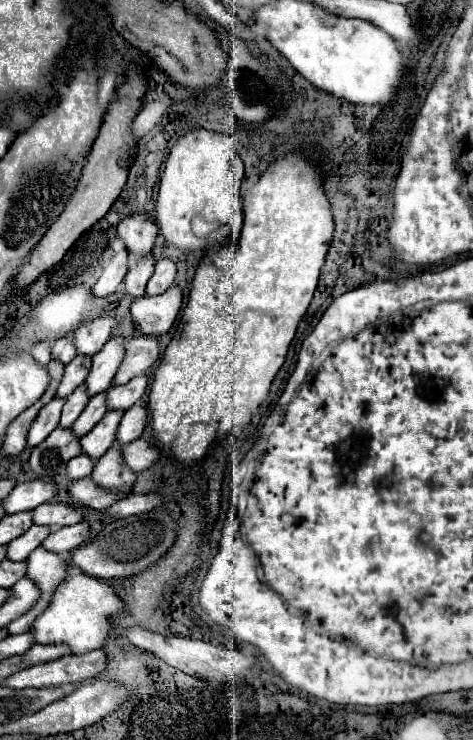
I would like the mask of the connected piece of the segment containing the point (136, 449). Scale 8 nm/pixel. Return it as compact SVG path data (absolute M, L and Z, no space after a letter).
M137 439L129 445L123 445L121 455L123 455L123 461L127 463L127 467L131 471L139 473L143 469L149 469L157 461L159 449L155 445L151 445L147 439Z

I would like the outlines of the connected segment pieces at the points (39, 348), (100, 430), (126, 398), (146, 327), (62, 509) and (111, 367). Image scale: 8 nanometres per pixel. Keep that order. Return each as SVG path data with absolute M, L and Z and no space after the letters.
M35 343L31 349L31 355L35 361L39 361L39 365L47 365L51 361L51 345L49 343Z
M105 413L105 417L81 439L81 449L87 457L99 459L103 457L115 441L115 431L123 413Z
M135 377L133 381L129 381L127 385L121 387L111 387L107 391L107 409L109 411L127 411L129 407L133 407L135 403L141 401L143 393L147 389L147 377Z
M175 285L173 289L167 289L163 295L157 297L145 297L141 301L135 301L131 305L131 319L141 335L165 335L173 327L173 321L181 309L181 289Z
M45 503L33 511L35 525L47 525L51 529L61 529L81 521L81 513L63 503Z
M111 337L111 341L105 343L105 349L101 349L97 357L93 357L93 365L85 381L89 397L103 393L111 387L113 377L119 369L119 363L123 361L123 353L125 353L125 339Z

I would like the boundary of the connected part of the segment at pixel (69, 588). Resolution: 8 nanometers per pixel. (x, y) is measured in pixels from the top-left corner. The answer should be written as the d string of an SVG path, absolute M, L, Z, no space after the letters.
M83 573L69 575L53 593L49 607L35 619L31 625L31 633L35 643L43 645L67 645L71 653L85 653L93 649L101 649L105 645L109 623L121 611L121 601L115 591L95 577L87 577Z

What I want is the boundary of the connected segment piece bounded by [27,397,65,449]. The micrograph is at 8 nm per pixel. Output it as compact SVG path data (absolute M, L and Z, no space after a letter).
M51 399L37 415L37 419L31 423L29 435L27 435L27 447L33 449L39 443L45 441L45 437L49 437L49 433L59 425L59 417L61 417L61 407L63 407L65 399Z

